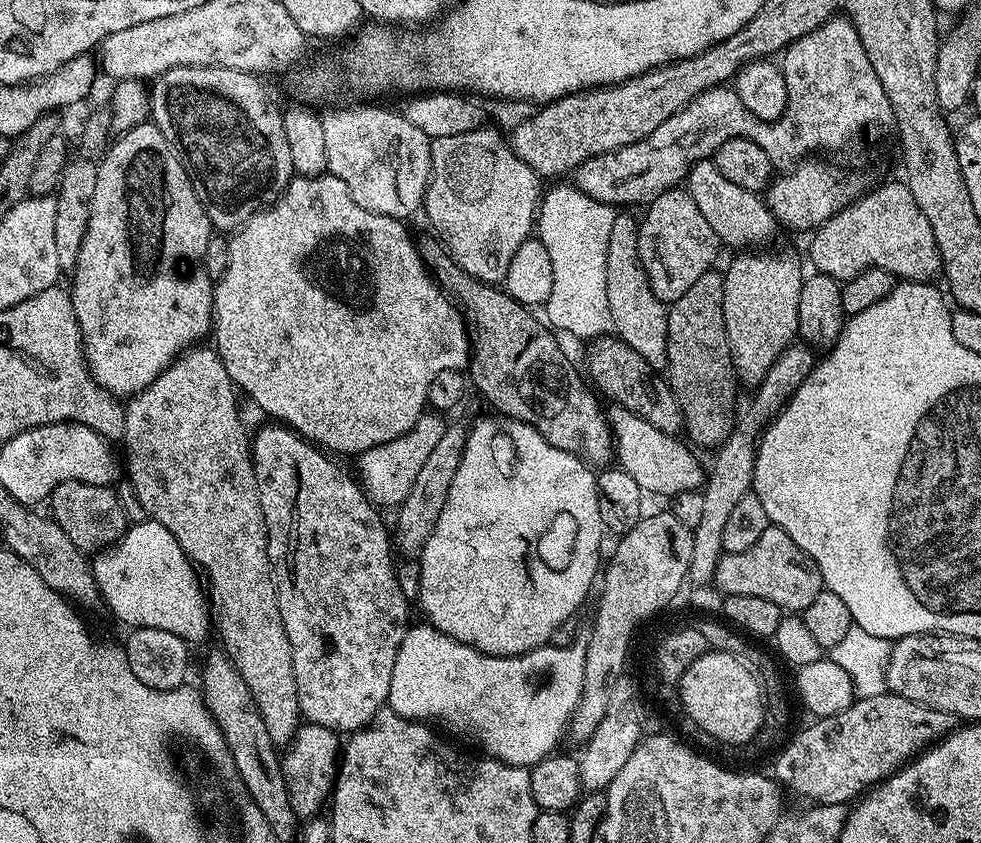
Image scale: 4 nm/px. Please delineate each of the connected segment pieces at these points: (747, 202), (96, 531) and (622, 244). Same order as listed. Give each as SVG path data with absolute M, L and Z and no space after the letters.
M715 159L699 160L689 168L686 177L686 191L694 198L694 206L702 210L706 222L710 222L710 230L719 238L721 245L728 244L732 250L748 250L753 246L764 246L768 239L778 231L776 218L767 203L757 193L742 190L742 186L734 186L734 182L722 178L722 170L718 170Z
M62 482L62 486L52 491L51 504L51 519L62 526L62 530L66 530L66 538L70 538L70 542L74 542L74 546L78 546L85 554L115 546L130 527L128 515L126 510L122 510L120 494L115 487L90 486L86 482Z
M618 214L610 226L610 242L606 242L606 302L610 302L612 332L623 344L628 344L648 364L668 363L668 309L650 290L650 282L638 258L637 217Z

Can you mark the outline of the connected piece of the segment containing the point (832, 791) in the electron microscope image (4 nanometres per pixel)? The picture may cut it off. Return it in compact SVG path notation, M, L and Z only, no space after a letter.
M885 694L883 696L862 696L859 697L849 708L842 710L838 714L830 714L829 716L821 716L811 721L813 724L809 728L804 728L780 753L776 756L776 772L774 771L774 779L781 789L793 792L796 796L801 796L804 802L812 804L843 804L855 801L865 790L878 784L885 777L892 775L901 766L908 763L913 756L919 756L925 748L936 743L937 740L948 735L954 728L954 717L945 712L938 710L930 710L926 706L922 706L918 702L910 702L906 698L895 694Z

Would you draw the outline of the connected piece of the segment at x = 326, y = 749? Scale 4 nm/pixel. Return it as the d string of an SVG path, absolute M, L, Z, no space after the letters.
M307 722L301 723L294 734L292 743L283 753L280 772L284 775L284 786L290 806L301 821L307 822L321 815L320 807L329 803L332 790L338 775L338 753L342 740L337 733L326 726Z

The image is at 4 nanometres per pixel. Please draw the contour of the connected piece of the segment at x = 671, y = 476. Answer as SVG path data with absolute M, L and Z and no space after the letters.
M619 406L607 409L608 428L612 431L612 446L614 449L615 463L645 494L652 492L656 496L671 498L674 494L682 494L682 490L697 490L706 479L705 465L700 465L700 460L691 452L691 447L686 448L676 436L670 436L650 426L638 414Z

